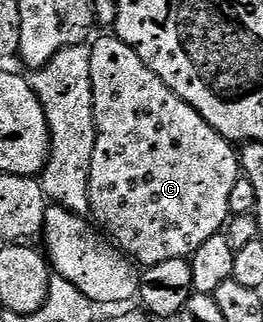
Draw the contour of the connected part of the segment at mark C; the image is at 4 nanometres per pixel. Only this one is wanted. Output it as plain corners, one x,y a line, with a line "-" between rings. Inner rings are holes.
105,33
102,39
96,39
89,47
93,116
97,130
90,165
92,222
142,268
172,259
188,260
211,237
222,234
231,219
231,189
243,175
238,152
234,144
211,129
187,101
167,89
167,85
143,65
139,53
135,53
131,45
113,33

